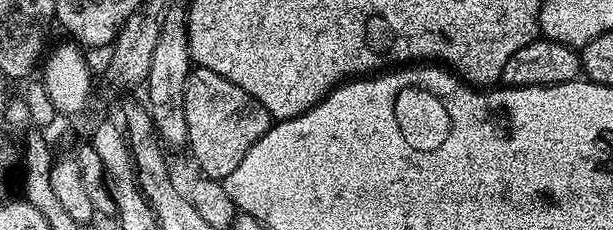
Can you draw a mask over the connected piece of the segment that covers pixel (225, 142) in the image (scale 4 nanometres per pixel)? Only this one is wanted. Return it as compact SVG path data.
M200 66L190 67L187 82L183 86L183 102L187 118L188 151L193 151L193 160L198 164L200 175L210 176L222 182L243 162L243 154L263 138L271 126L269 111L247 90L235 86L227 78Z

